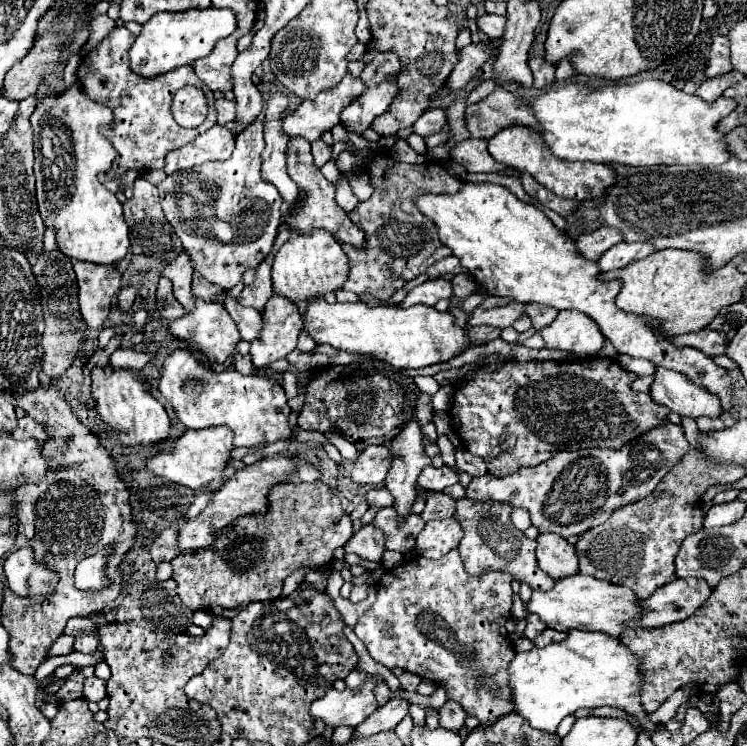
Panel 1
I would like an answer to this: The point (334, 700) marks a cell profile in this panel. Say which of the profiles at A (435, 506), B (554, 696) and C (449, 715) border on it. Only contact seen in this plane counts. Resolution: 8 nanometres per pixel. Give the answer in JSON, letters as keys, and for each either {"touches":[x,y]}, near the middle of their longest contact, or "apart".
{"A":"apart","B":"apart","C":"apart"}

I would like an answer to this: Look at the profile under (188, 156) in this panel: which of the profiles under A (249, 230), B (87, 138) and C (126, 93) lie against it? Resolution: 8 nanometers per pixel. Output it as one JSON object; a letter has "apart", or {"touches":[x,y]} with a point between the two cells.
{"A":{"touches":[207,160]},"B":"apart","C":{"touches":[185,144]}}

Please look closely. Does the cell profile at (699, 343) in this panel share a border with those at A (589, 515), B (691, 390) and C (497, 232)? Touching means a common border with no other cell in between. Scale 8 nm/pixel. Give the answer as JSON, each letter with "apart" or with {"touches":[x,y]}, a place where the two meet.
{"A":"apart","B":"apart","C":{"touches":[689,347]}}

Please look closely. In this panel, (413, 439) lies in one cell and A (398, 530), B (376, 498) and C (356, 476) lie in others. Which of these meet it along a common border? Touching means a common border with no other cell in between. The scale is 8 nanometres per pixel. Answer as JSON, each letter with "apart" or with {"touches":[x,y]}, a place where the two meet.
{"A":{"touches":[398,513]},"B":{"touches":[390,494]},"C":{"touches":[389,462]}}

